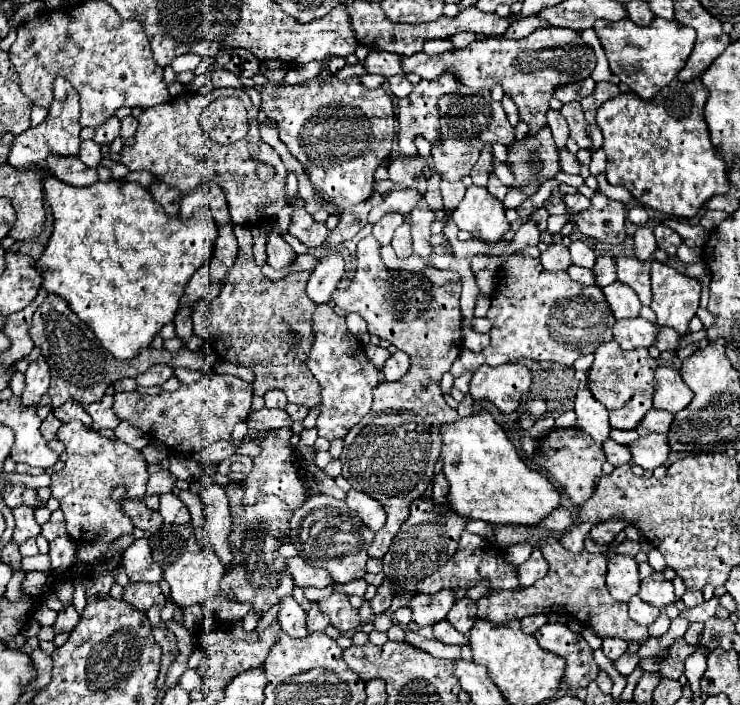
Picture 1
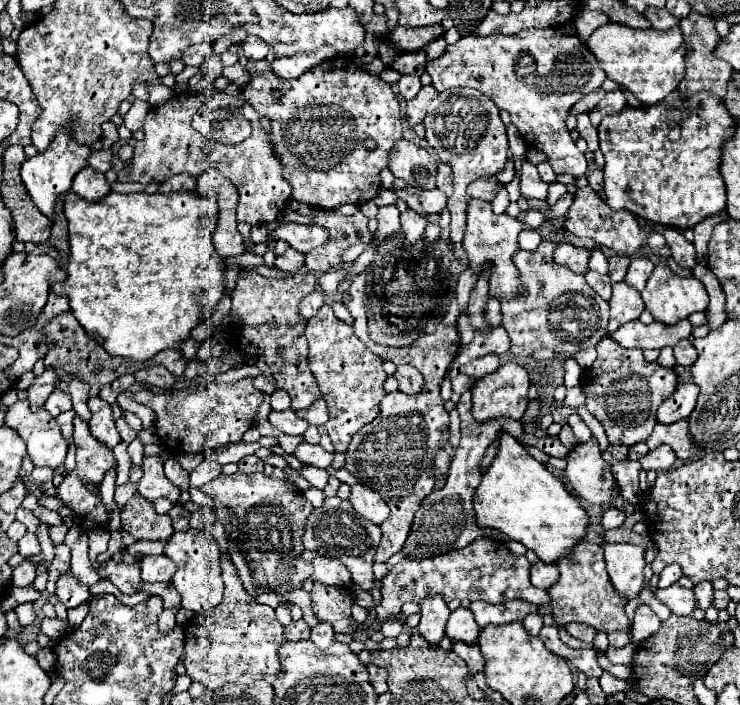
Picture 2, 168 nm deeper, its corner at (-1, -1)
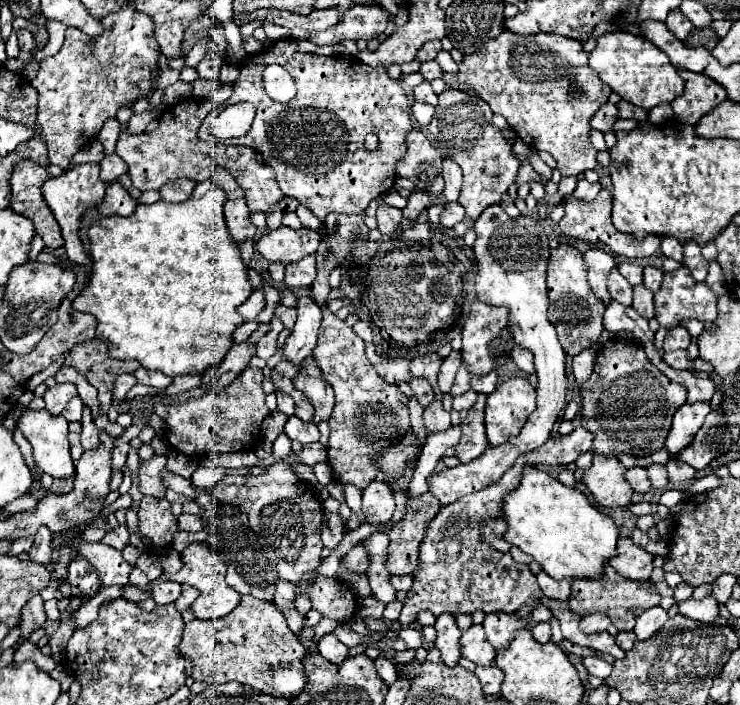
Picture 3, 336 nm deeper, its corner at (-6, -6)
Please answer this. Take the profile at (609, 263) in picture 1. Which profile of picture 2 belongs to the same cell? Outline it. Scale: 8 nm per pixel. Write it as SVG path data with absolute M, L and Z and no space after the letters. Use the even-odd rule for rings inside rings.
M612 256L612 258L608 258L608 268L610 268L612 282L624 280L624 274L628 270L628 264L630 264L630 258L628 256Z

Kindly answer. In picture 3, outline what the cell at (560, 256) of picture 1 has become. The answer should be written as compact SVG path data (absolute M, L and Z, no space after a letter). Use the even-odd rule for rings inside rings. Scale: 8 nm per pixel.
M589 249L585 253L585 261L587 261L587 271L589 271L589 277L587 277L589 285L607 307L607 303L611 301L611 293L607 289L607 277L609 277L609 271L617 267L617 263L609 253L601 249Z

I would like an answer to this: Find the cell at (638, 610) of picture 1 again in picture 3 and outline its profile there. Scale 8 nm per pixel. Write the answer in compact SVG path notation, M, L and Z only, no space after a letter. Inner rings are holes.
M651 607L647 611L643 611L639 617L637 617L637 623L635 623L635 635L639 641L645 641L645 639L651 639L655 633L659 633L659 629L665 625L667 621L667 611L663 607Z

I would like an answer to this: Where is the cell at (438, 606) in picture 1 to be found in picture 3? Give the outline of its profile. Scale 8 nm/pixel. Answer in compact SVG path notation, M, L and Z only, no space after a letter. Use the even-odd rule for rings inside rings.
M441 615L435 623L437 629L437 641L435 647L439 649L443 661L447 665L457 665L461 659L461 647L459 647L459 639L461 639L461 629L455 625L455 619L451 615Z

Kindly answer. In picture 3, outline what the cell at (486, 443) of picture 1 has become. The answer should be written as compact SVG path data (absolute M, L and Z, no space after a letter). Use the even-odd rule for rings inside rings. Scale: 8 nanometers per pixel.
M525 467L521 487L507 495L503 503L507 533L505 539L531 555L541 569L561 579L601 579L605 563L615 557L619 525L605 513L601 513L579 491L565 487L549 473L535 467Z

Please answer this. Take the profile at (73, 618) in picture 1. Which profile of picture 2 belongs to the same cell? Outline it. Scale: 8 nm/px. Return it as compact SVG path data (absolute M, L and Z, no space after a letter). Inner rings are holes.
M68 572L56 582L56 596L66 608L78 608L90 598L88 586L76 582L76 578Z

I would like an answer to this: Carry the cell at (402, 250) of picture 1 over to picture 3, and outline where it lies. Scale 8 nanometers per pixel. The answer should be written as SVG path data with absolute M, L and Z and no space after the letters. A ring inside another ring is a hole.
M411 191L411 195L407 197L407 205L405 205L405 209L403 209L403 215L405 217L419 217L419 213L427 207L431 203L431 199L429 199L429 193L425 193L425 191Z

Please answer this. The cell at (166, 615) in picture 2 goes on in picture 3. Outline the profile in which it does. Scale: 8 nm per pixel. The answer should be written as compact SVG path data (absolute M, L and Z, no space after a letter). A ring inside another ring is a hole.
M185 583L185 585L181 585L181 587L183 587L183 593L181 593L181 597L177 599L177 603L175 603L175 605L177 605L177 609L179 609L179 611L185 611L185 609L187 609L195 599L197 599L199 591L195 591L195 587L191 587L191 585L187 585L187 583Z

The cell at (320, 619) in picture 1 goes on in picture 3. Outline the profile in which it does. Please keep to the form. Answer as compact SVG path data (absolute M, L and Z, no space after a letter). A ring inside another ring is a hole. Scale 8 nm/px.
M325 635L325 637L321 637L319 643L317 643L317 647L319 647L319 653L321 653L327 661L331 661L331 663L335 663L335 665L343 663L343 661L349 657L349 647L345 647L335 635Z

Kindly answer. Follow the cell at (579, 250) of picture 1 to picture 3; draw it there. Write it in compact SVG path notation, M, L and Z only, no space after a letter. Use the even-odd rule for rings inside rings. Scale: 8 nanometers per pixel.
M613 269L609 275L609 291L611 297L621 303L621 305L631 305L631 295L633 295L633 285L617 271Z

